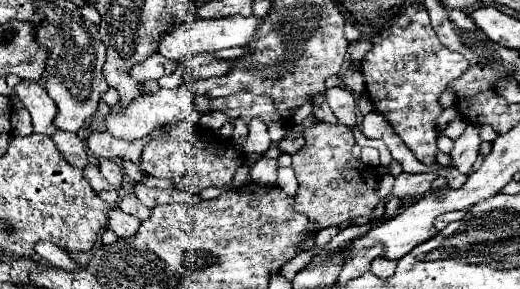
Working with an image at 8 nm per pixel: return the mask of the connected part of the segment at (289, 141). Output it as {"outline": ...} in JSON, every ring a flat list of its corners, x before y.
{"outline":[[290,129,283,140,278,144,278,147,289,155,295,154,297,150,301,149,305,143,304,135,301,131]]}

